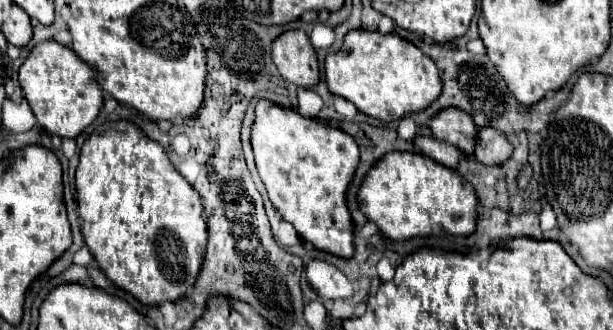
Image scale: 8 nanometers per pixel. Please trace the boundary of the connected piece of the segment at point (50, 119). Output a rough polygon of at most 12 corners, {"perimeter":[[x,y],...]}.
{"perimeter":[[37,44],[19,84],[37,122],[77,138],[103,106],[95,70]]}

